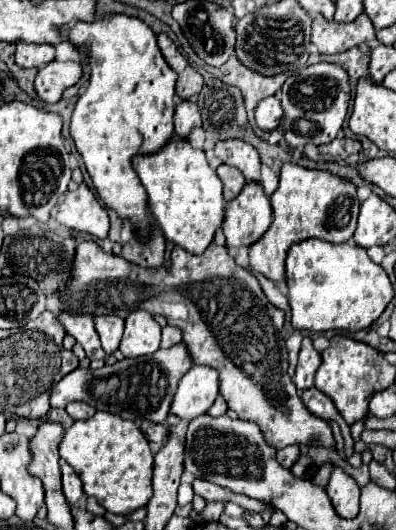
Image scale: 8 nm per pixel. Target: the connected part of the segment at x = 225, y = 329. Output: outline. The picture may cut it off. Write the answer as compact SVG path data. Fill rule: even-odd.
M94 240L82 242L82 244L76 246L76 260L74 260L74 266L72 266L72 280L68 282L68 286L66 286L66 290L64 290L64 308L72 310L72 312L88 314L88 316L96 316L96 314L114 314L114 316L120 316L120 318L130 316L130 312L134 312L134 310L146 310L146 312L150 312L150 314L164 314L170 326L186 328L184 344L188 346L188 352L190 352L194 364L206 364L206 366L212 366L212 368L216 368L216 370L220 372L220 394L222 394L222 398L226 400L228 408L234 410L234 412L238 414L240 420L248 420L248 422L258 424L260 430L262 430L262 434L264 434L264 438L268 440L268 446L280 450L280 448L286 448L286 446L290 446L290 444L312 444L312 440L316 440L316 446L322 446L322 448L336 448L336 440L334 440L334 436L332 436L332 430L330 430L328 422L324 422L322 418L318 418L318 416L314 416L314 414L310 414L310 412L306 410L306 406L302 404L302 400L300 400L300 396L298 396L298 390L296 390L294 382L290 380L290 376L288 376L288 372L286 372L286 370L288 370L288 352L286 352L284 338L282 338L284 312L278 310L276 306L272 306L272 304L268 302L268 298L264 296L264 292L262 292L262 288L260 288L256 276L254 276L252 272L248 272L246 268L238 266L238 264L234 262L234 258L228 254L228 248L226 248L226 246L218 246L218 244L212 242L212 244L206 248L206 252L204 252L202 256L188 254L184 248L176 246L176 248L172 250L172 256L170 256L170 268L166 268L164 264L162 264L160 268L140 268L138 264L132 264L132 262L124 260L122 256L116 256L116 254L112 254L112 252L104 252ZM180 310L184 310L184 314L186 314L184 320L178 316Z

